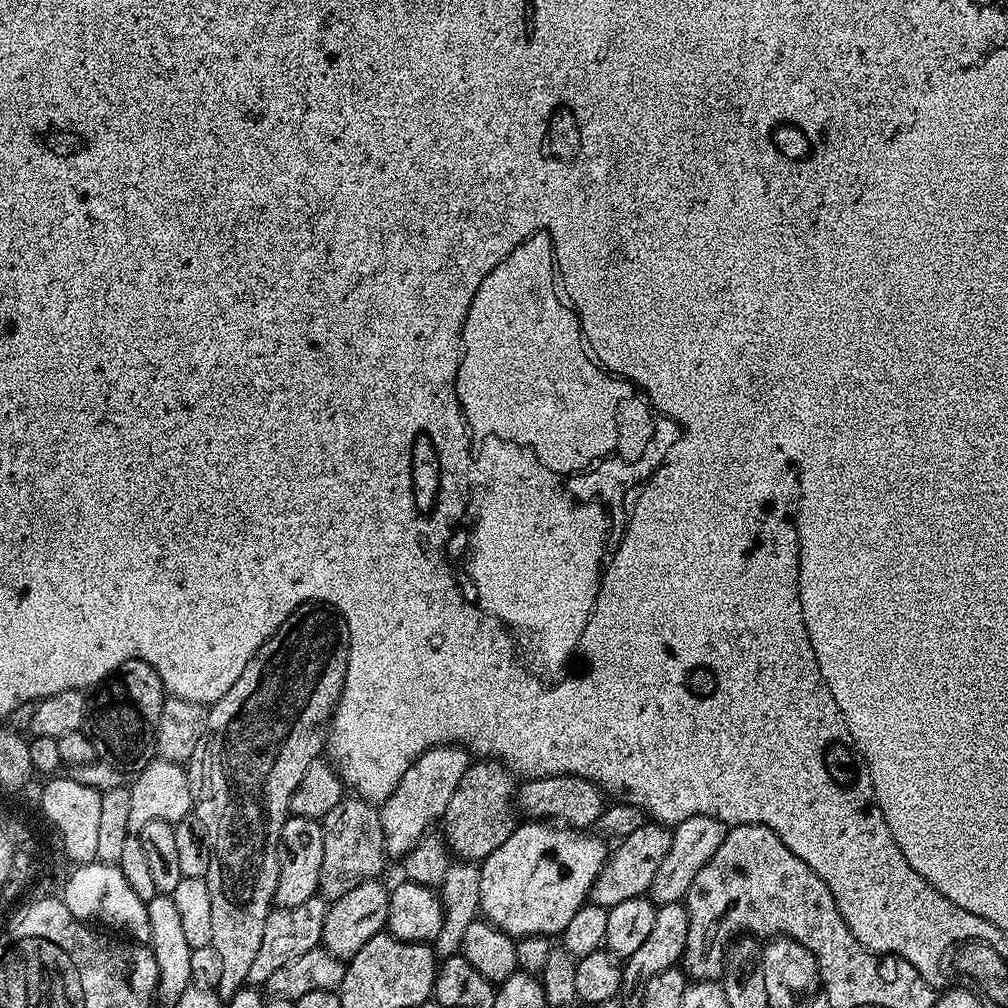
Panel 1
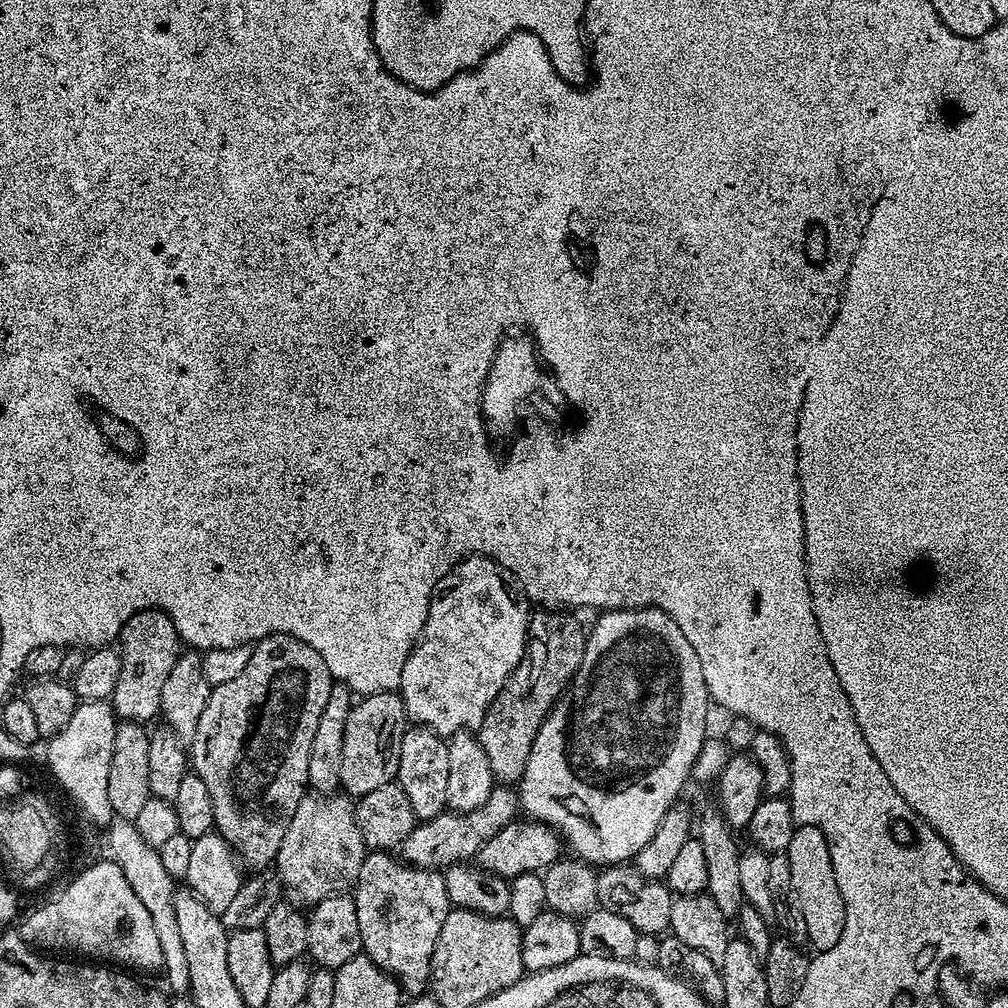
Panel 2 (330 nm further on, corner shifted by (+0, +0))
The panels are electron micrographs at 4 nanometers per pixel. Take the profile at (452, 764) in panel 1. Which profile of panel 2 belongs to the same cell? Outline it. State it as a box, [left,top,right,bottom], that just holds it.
[398,554,529,738]

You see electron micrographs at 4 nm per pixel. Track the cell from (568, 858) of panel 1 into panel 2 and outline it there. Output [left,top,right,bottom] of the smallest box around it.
[518,608,710,866]

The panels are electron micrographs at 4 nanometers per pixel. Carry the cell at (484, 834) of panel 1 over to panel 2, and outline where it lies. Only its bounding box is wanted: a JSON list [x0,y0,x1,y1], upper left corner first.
[478,610,585,785]

